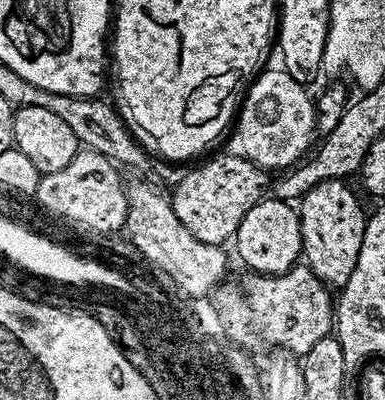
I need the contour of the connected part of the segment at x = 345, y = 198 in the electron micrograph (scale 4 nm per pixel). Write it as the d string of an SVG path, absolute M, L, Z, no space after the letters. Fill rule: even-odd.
M343 179L319 182L304 194L297 205L305 264L328 287L342 287L349 283L349 275L353 275L353 267L357 267L357 255L361 255L367 226L365 212L359 206L354 191L346 184L348 182Z

